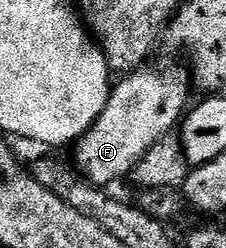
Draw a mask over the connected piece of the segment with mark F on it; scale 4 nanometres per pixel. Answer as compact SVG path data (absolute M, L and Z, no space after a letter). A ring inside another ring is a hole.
M138 68L126 73L122 77L125 79L112 87L107 104L95 124L75 143L78 150L76 165L85 169L84 177L95 186L109 188L120 178L128 179L139 160L143 160L154 144L182 121L190 105L191 78L188 73L149 69Z

